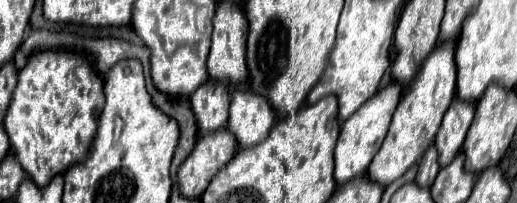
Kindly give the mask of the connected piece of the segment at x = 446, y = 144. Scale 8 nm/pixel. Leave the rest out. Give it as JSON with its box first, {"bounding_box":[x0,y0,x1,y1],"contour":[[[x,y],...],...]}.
{"bounding_box":[435,98,475,168],"contour":[[[453,98],[449,110],[445,112],[443,124],[437,132],[435,138],[435,148],[439,152],[439,164],[441,168],[445,168],[447,164],[453,162],[453,158],[459,154],[465,134],[471,126],[475,114],[475,104],[473,102],[465,102],[461,98]]]}

